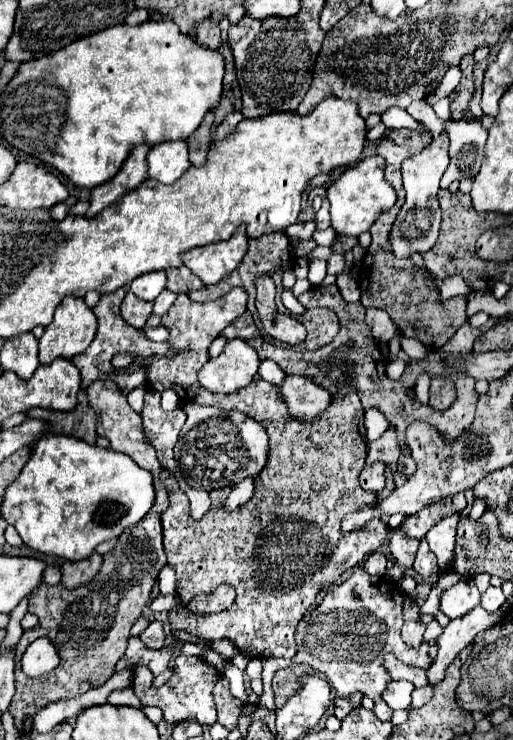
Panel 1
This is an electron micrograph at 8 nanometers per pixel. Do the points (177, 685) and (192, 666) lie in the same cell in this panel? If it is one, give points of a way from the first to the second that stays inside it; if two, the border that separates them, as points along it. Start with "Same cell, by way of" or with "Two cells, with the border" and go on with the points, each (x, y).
Same cell, by way of (191, 681)

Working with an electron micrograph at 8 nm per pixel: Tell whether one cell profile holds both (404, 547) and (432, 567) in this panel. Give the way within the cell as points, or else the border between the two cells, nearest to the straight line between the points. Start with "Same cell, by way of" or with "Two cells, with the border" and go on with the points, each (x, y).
Two cells, with the border (413, 569), (414, 560), (416, 557), (416, 552), (418, 551), (420, 545), (420, 541)

